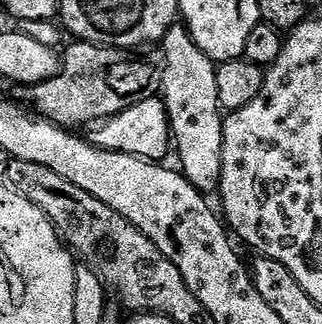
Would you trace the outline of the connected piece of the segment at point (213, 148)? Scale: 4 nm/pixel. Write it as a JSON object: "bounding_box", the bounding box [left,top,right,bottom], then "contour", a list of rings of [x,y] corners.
{"bounding_box":[160,22,225,194],"contour":[[[178,22],[167,30],[163,41],[165,47],[165,64],[161,68],[160,95],[165,101],[165,109],[169,115],[169,131],[175,145],[175,156],[181,159],[180,171],[202,194],[216,193],[221,187],[223,174],[223,126],[225,116],[219,102],[219,82],[217,81],[217,64],[195,46],[195,38],[191,38],[189,29]]]}

